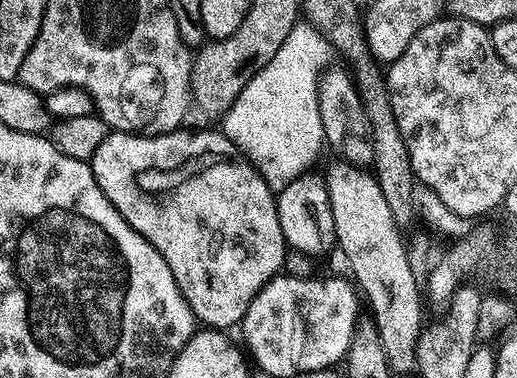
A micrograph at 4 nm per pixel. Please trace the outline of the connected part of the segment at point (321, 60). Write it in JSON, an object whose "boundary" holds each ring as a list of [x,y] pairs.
{"boundary":[[[299,23],[283,39],[283,47],[275,51],[275,59],[245,84],[239,99],[235,99],[220,122],[220,132],[259,171],[269,189],[283,190],[295,179],[306,176],[323,149],[317,81],[330,64],[329,57],[327,39],[314,25]]]}

